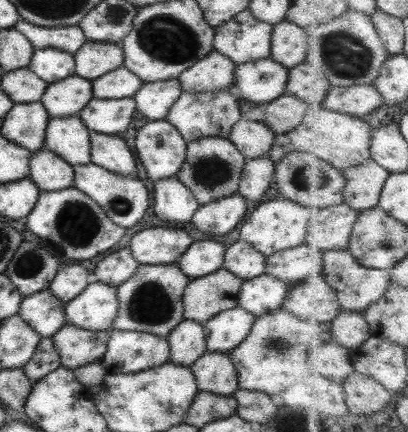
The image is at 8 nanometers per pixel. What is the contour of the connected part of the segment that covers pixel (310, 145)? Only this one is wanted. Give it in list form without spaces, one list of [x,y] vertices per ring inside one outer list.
[[[314,107],[305,112],[302,122],[293,128],[290,134],[275,135],[273,146],[266,156],[273,163],[277,163],[287,151],[306,152],[312,157],[323,157],[324,160],[344,171],[352,166],[366,164],[372,159],[372,131],[368,122],[364,122],[359,117]]]

